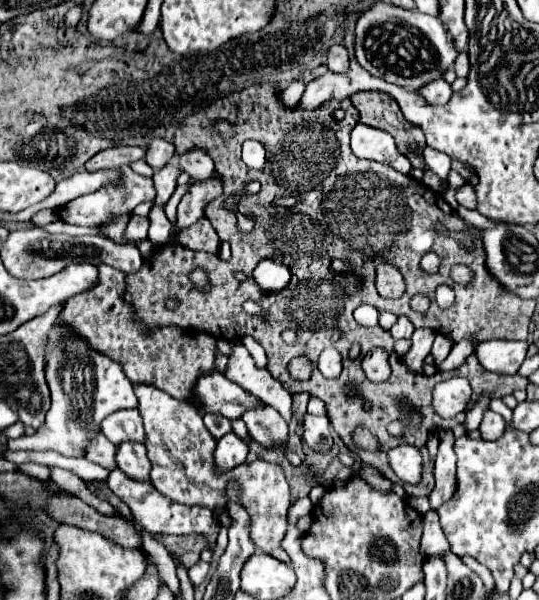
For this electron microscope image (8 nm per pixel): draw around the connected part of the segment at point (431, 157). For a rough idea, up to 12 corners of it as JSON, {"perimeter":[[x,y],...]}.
{"perimeter":[[424,149],[424,161],[440,179],[448,177],[452,159],[444,153]]}

